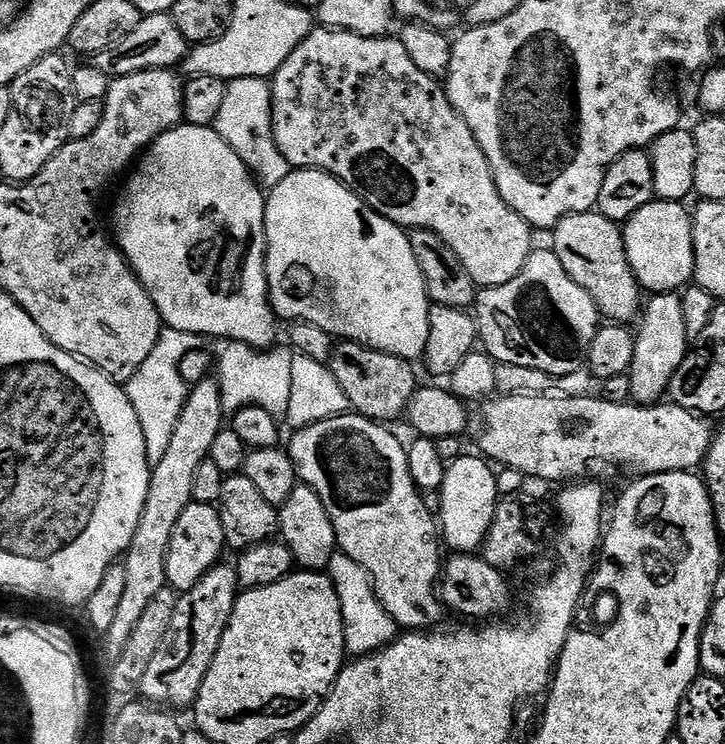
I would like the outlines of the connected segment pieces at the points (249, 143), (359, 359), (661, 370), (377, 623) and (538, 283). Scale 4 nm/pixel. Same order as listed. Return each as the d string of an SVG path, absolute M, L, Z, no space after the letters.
M238 78L227 81L226 98L222 101L222 110L214 125L216 133L221 136L242 158L245 166L265 189L270 190L282 182L290 171L290 166L274 142L274 126L272 125L272 85L265 78Z
M340 342L333 347L330 367L342 394L346 394L351 411L377 422L392 422L407 413L414 398L418 381L409 361L400 356L379 352L361 344Z
M658 292L649 300L652 301L643 305L642 315L638 320L640 328L635 329L634 362L627 373L632 400L637 404L659 404L665 399L670 382L678 366L682 366L690 347L679 295L676 292Z
M343 554L333 556L332 561L328 563L326 575L336 583L338 598L342 602L344 647L353 657L359 658L368 655L369 652L377 652L379 648L386 647L396 639L398 625L376 597L370 574L362 566L358 566L354 558Z
M534 250L528 255L526 266L506 286L480 288L474 305L478 340L483 351L487 352L497 364L510 366L526 366L530 370L542 370L551 376L574 374L574 370L585 367L588 363L590 342L594 342L594 334L601 327L602 317L596 310L596 303L562 270L562 262L558 262L555 252L551 250Z

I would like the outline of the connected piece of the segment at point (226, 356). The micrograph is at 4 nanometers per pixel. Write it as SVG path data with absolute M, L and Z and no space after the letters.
M216 335L202 338L203 345L216 359L216 379L225 415L233 416L248 405L262 406L277 419L287 415L291 393L291 367L295 351L286 344L276 344L267 350L250 347L234 339Z

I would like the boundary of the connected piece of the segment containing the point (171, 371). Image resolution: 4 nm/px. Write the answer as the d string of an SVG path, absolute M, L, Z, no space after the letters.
M165 327L158 338L158 346L150 350L150 358L146 358L146 362L142 362L142 366L138 366L136 373L126 381L126 391L134 406L134 414L138 414L138 422L142 422L149 465L162 462L170 447L170 434L174 434L174 426L178 426L178 418L190 391L190 385L180 373L182 358L186 358L186 354L190 354L197 346L198 338L194 333Z

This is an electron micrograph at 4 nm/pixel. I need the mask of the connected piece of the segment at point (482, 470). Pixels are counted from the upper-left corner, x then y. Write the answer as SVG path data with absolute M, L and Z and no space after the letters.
M463 454L449 463L438 493L438 524L442 529L442 540L456 554L476 554L483 549L484 539L494 522L496 506L502 496L496 485L496 476L492 473L493 465L487 459L476 456Z

